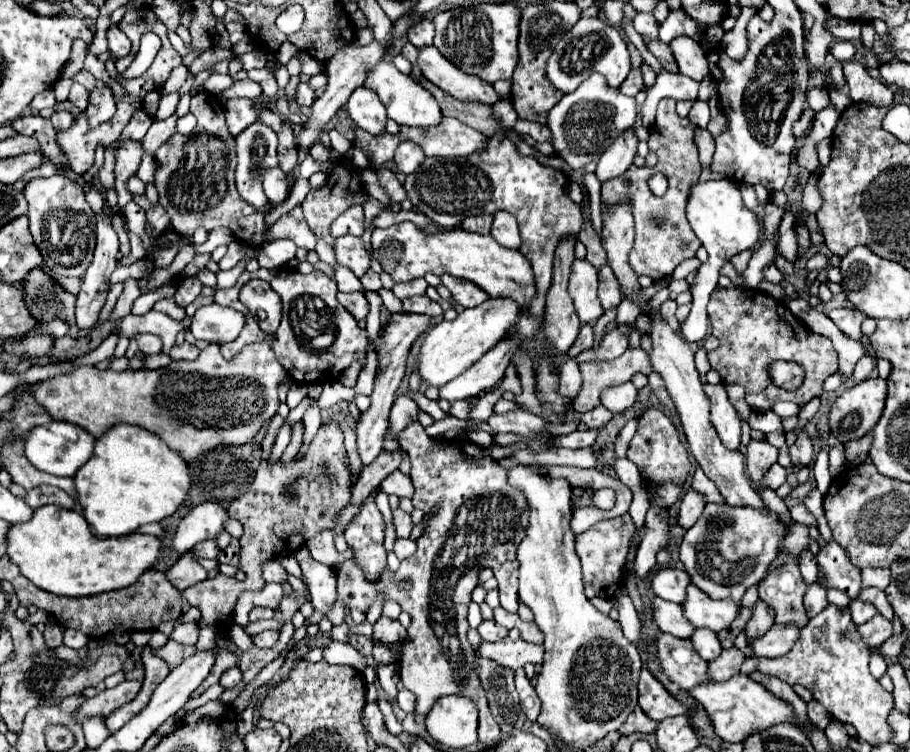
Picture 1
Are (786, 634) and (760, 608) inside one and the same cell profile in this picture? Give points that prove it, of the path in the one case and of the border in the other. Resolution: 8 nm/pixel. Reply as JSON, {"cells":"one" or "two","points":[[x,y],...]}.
{"cells":"two","points":[[750,644],[755,639],[763,637],[763,635],[765,635],[765,633],[769,631],[769,629],[773,627],[773,625],[775,624]]}

